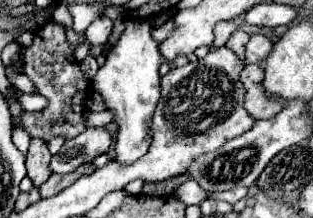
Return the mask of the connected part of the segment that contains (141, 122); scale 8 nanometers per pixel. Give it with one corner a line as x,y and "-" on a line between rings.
130,18
120,40
106,54
106,64
98,70
98,74
92,80
92,86
102,96
106,110
114,114
114,124
118,126
116,160
124,164
132,164
138,158
142,158
152,142
150,118
160,98
158,68
162,64
162,56
158,54
158,42
150,36
150,30
152,26
146,20

